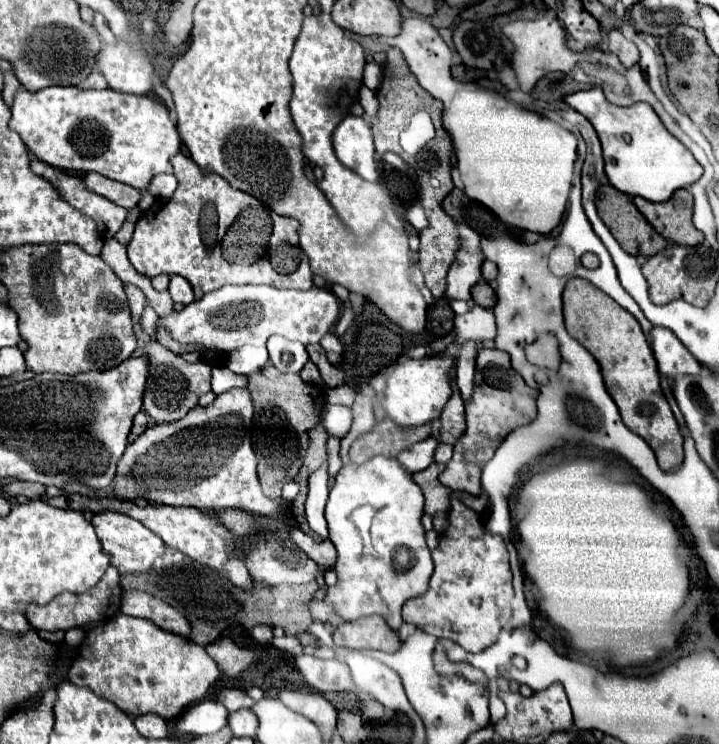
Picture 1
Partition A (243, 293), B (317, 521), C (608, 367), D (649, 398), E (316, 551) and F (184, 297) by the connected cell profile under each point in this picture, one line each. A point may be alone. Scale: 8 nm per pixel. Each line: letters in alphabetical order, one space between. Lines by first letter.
A
B
C D
E
F

